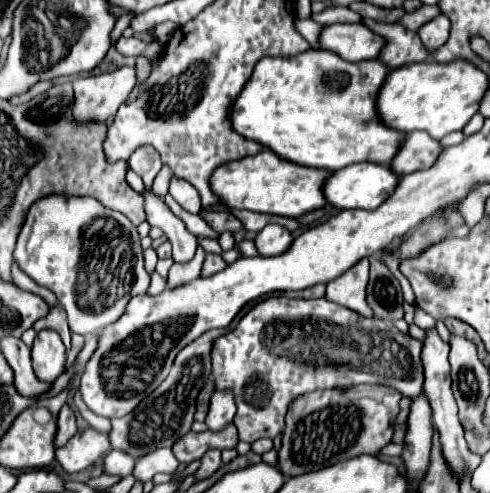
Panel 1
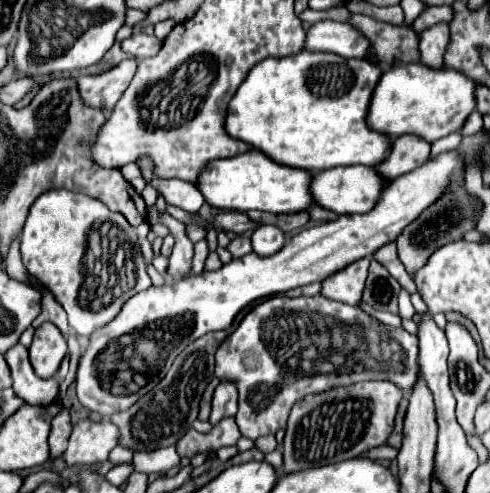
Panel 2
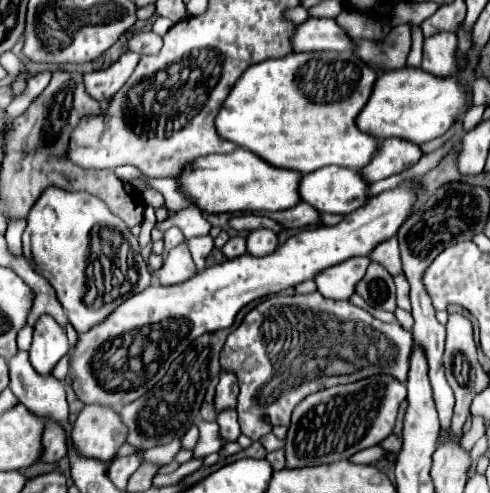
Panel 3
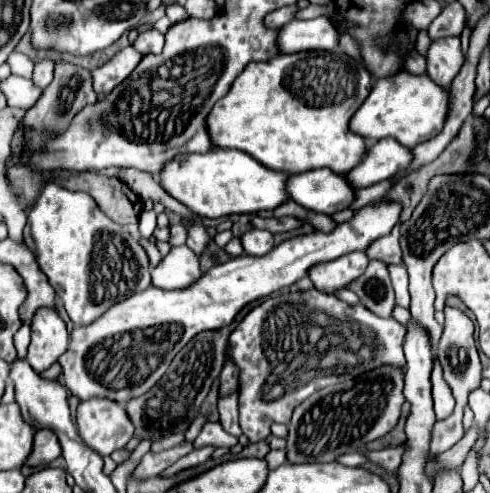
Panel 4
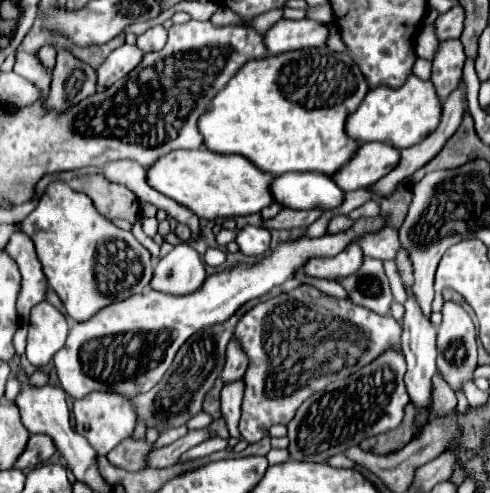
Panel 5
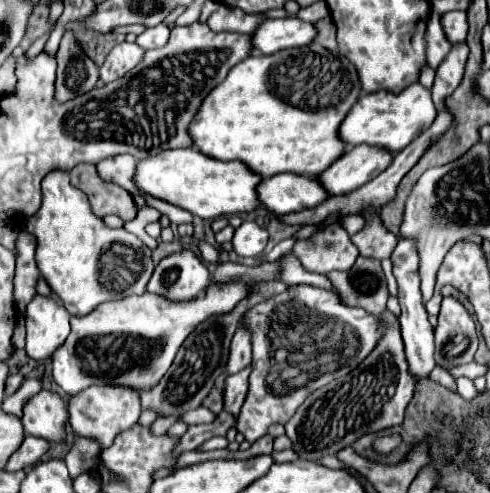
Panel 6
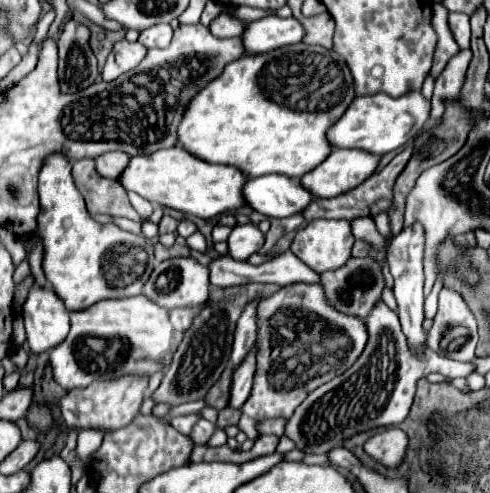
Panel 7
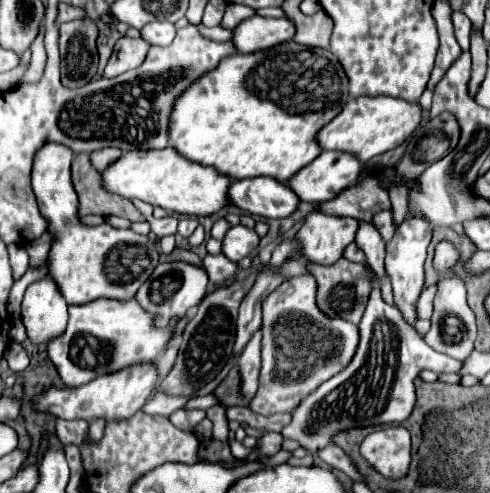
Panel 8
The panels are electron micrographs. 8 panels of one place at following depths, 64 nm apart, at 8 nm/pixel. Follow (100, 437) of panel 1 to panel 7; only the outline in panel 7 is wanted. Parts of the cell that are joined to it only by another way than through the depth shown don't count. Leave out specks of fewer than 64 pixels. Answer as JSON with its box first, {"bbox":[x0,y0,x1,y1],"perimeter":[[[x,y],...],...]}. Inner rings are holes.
{"bbox":[58,376,148,432],"perimeter":[[[122,376],[118,380],[96,380],[88,388],[76,388],[62,396],[58,408],[68,426],[76,428],[100,428],[104,432],[122,428],[132,422],[132,418],[140,412],[144,392],[148,386],[148,376]]]}

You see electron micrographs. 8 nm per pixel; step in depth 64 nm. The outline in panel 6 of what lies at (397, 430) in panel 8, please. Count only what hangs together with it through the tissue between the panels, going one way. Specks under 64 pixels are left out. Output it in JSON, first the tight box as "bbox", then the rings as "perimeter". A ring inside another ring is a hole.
{"bbox":[372,434,402,454],"perimeter":[[[392,434],[392,436],[382,436],[382,438],[376,438],[372,442],[372,448],[378,452],[378,454],[390,454],[398,448],[398,444],[402,442],[400,434]]]}

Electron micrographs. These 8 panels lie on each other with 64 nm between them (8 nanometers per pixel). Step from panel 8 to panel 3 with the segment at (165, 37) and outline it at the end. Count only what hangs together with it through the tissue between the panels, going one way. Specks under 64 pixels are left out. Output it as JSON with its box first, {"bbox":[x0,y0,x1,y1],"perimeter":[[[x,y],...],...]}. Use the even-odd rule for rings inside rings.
{"bbox":[128,30,162,54],"perimeter":[[[140,30],[128,40],[128,48],[138,54],[158,54],[162,48],[162,36],[158,36],[152,30],[148,30],[148,32]]]}

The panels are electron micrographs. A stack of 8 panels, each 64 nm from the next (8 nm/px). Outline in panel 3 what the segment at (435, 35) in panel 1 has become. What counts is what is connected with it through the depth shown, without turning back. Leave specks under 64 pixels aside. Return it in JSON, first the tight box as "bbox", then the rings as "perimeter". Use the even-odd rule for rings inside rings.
{"bbox":[422,32,456,76],"perimeter":[[[440,32],[424,40],[422,68],[434,76],[454,76],[456,68],[456,34]]]}

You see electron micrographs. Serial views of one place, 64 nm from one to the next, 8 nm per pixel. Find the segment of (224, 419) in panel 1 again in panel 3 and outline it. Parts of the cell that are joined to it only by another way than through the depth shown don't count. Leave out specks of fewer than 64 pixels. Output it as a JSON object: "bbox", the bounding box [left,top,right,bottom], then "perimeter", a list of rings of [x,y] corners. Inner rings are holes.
{"bbox":[214,372,238,412],"perimeter":[[[222,372],[216,388],[216,398],[214,398],[216,412],[220,412],[222,408],[234,408],[236,398],[238,398],[238,382],[234,372]]]}

